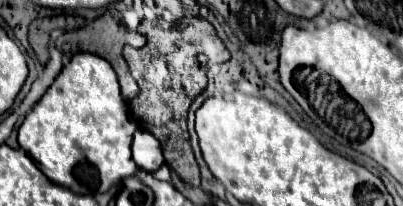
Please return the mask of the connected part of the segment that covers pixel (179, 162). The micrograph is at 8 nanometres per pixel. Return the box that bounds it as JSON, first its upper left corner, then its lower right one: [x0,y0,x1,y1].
[123,16,229,186]

